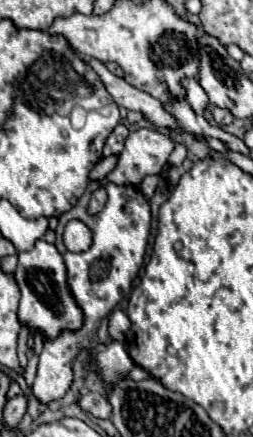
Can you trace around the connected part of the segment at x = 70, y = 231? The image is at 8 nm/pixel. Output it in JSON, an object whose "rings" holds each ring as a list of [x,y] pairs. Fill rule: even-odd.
{"rings":[[[71,221],[65,227],[63,239],[65,239],[65,247],[69,251],[77,251],[79,253],[79,251],[87,251],[91,247],[89,227],[85,227],[85,223],[81,223],[81,221]]]}

